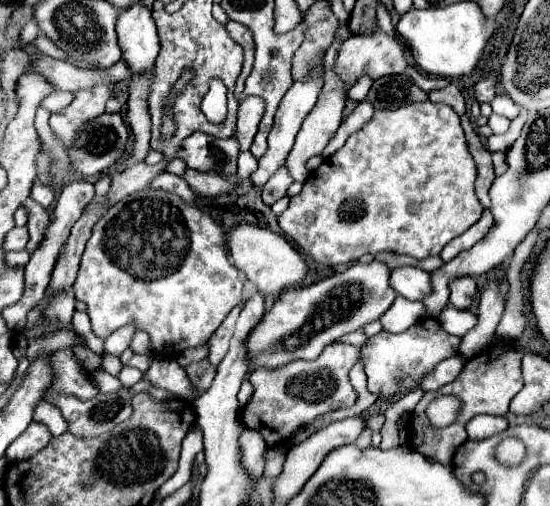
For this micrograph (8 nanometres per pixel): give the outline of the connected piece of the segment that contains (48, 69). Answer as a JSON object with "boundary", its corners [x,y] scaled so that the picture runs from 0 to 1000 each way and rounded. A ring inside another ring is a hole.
{"boundary":[[[76,109],[62,121],[58,140],[80,144],[87,160],[98,160],[102,176],[116,180],[138,180],[138,176],[160,176],[178,164],[215,164],[229,152],[236,152],[233,132],[225,132],[225,121],[215,121],[211,128],[196,136],[142,136],[127,125],[95,117],[87,109]]]}

